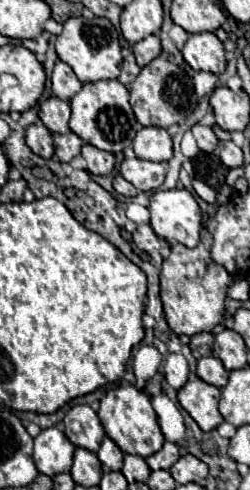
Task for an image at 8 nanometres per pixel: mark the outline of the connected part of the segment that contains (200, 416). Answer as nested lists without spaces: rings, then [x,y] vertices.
[[[195,374],[189,376],[187,384],[177,392],[179,404],[189,412],[203,432],[209,432],[223,422],[223,416],[217,410],[219,396],[221,392],[215,386],[203,382]]]

